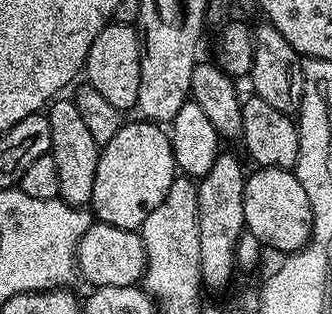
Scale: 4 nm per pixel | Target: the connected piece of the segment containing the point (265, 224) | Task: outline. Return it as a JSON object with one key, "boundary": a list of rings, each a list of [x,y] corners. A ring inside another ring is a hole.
{"boundary":[[[263,166],[255,169],[246,179],[246,187],[244,188],[244,220],[246,221],[246,230],[252,236],[256,236],[256,240],[260,240],[263,247],[274,250],[283,250],[283,255],[289,256],[295,250],[302,249],[310,240],[312,232],[312,208],[308,204],[308,196],[304,192],[304,188],[300,185],[300,180],[294,175],[293,169],[281,170],[280,168],[272,168],[271,166]]]}

